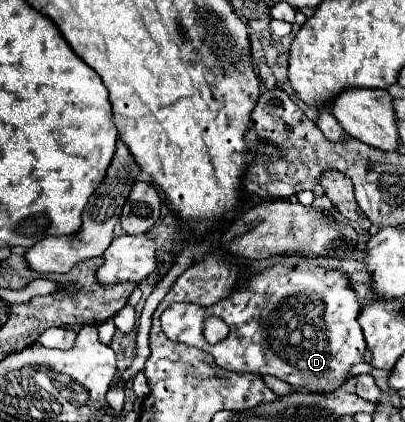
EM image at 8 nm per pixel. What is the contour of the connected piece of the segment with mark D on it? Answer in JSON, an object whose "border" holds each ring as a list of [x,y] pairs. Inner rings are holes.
{"border":[[[277,264],[259,274],[253,274],[245,286],[239,286],[235,294],[218,302],[215,306],[208,308],[201,308],[195,304],[169,306],[161,314],[161,328],[171,340],[209,352],[215,358],[215,362],[219,362],[219,366],[227,370],[255,372],[263,376],[271,374],[303,390],[329,394],[341,388],[349,380],[349,372],[355,364],[363,362],[365,338],[357,322],[359,310],[361,310],[361,304],[353,288],[349,286],[349,280],[343,276],[343,272],[333,268],[311,266],[311,264],[299,264],[295,268]],[[209,316],[222,318],[226,324],[229,324],[228,336],[217,344],[209,344],[203,336],[203,324]]]}

